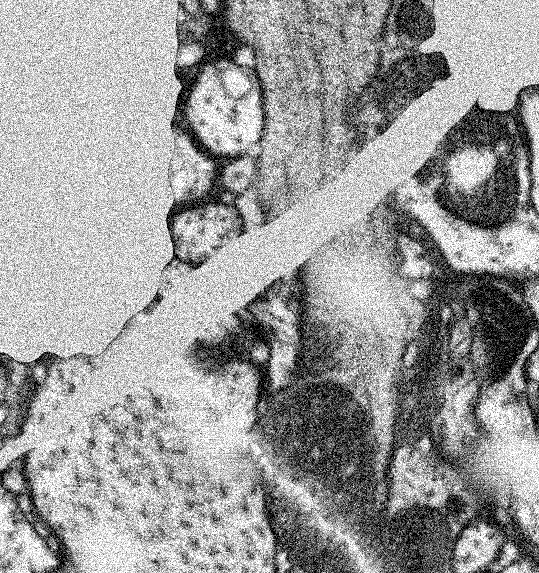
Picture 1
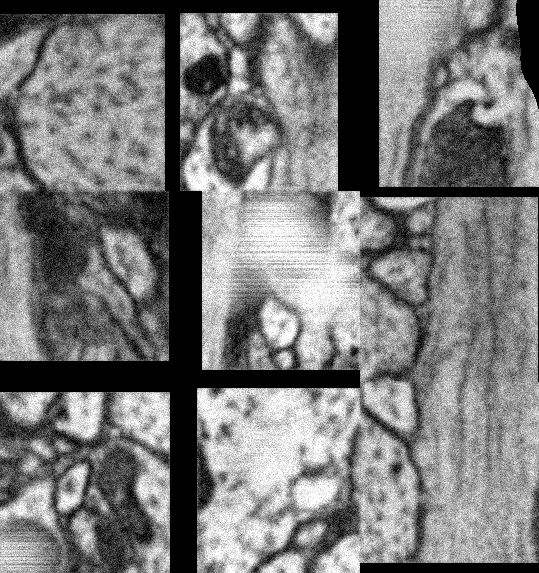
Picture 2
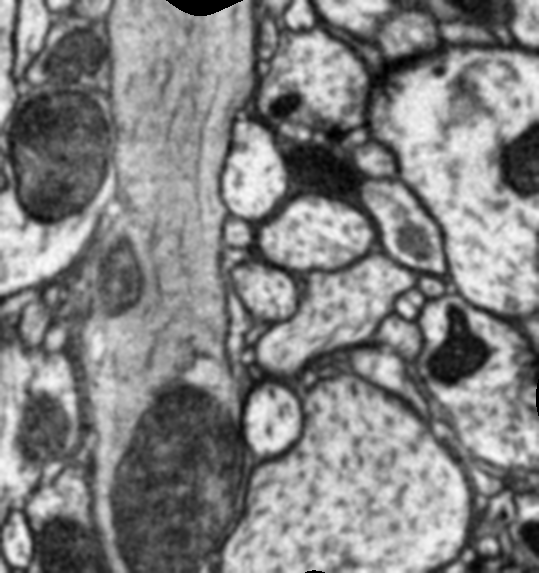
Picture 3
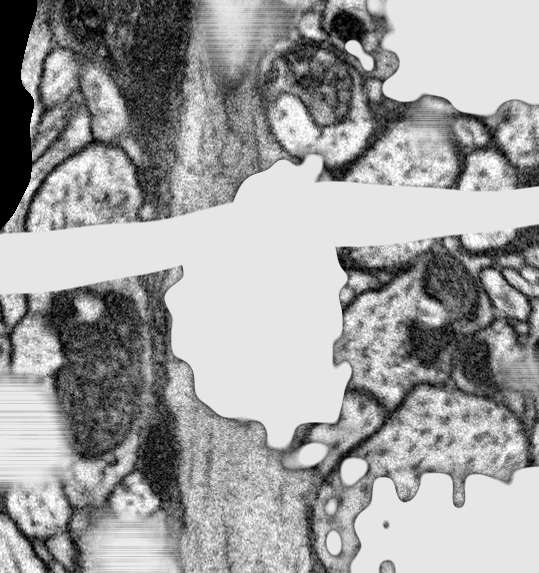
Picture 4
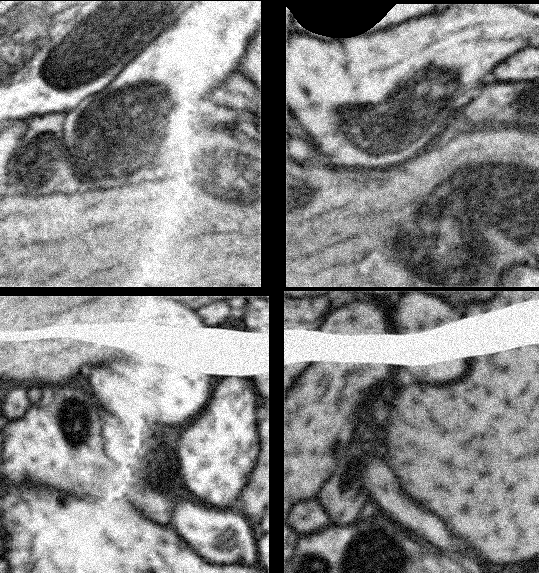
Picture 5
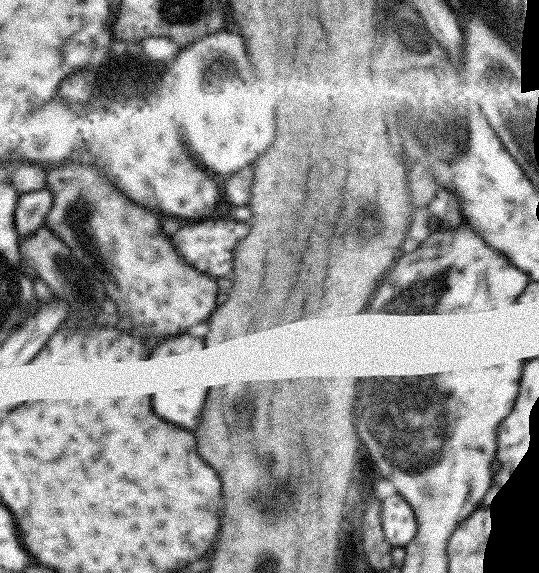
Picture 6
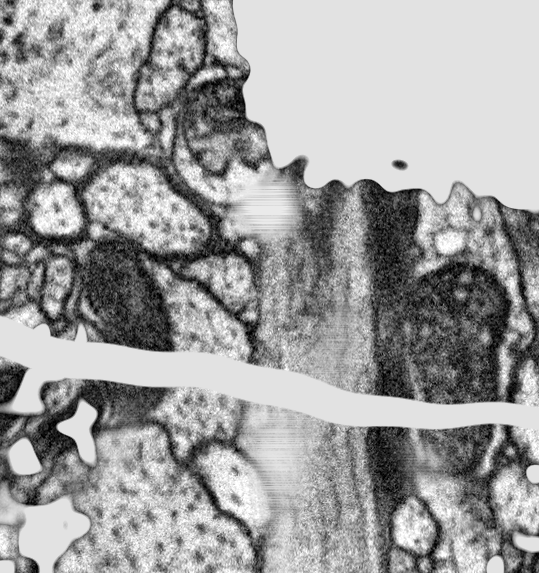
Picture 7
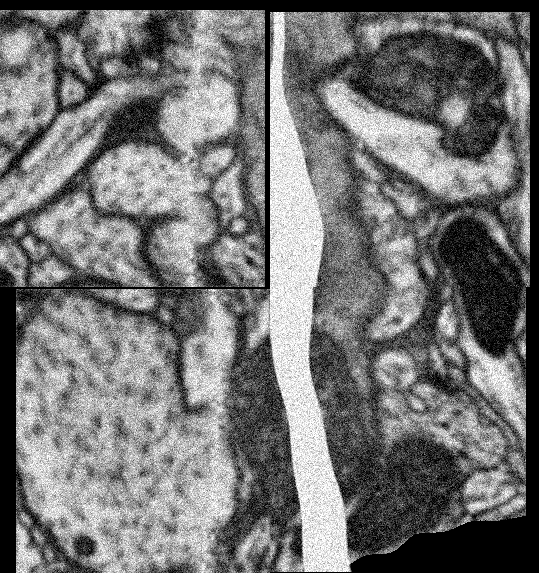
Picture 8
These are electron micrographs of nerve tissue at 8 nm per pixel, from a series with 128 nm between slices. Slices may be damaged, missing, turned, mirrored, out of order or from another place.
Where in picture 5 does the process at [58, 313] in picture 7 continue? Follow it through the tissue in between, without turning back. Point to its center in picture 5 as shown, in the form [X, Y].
[308, 516]

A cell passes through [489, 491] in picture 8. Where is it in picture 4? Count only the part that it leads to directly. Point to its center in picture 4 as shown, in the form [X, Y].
[134, 500]

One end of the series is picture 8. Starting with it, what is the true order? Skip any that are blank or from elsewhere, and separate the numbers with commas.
8, 1, 3, 5, 6, 2, 4, 7

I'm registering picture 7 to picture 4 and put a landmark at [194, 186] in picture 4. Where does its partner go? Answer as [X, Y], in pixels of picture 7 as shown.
[360, 222]

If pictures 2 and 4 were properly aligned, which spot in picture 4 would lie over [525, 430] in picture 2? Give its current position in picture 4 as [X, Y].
[194, 443]

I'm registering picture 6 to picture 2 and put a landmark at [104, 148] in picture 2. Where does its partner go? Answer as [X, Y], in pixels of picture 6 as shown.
[74, 487]

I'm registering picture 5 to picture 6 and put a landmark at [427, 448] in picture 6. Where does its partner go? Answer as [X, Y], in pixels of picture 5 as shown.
[436, 73]

